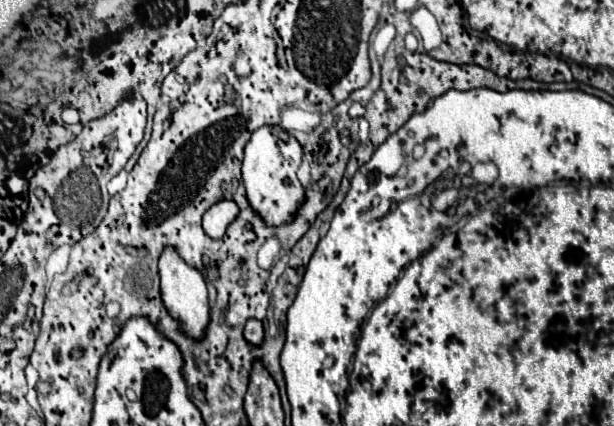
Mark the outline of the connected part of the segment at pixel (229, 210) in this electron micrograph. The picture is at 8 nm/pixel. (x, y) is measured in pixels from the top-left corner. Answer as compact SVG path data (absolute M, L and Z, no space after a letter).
M221 200L215 206L211 206L205 212L205 216L203 216L203 230L205 230L205 234L209 238L213 238L213 240L221 238L225 234L227 226L235 220L237 212L239 210L237 210L233 200Z

